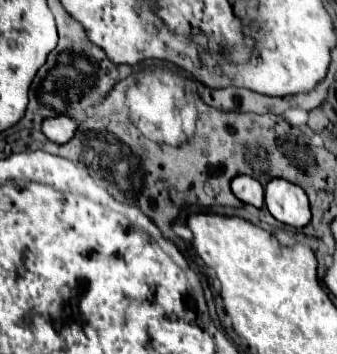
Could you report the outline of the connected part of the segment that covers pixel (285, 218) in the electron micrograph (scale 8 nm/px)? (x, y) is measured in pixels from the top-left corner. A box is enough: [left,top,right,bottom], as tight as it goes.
[265,179,311,229]

